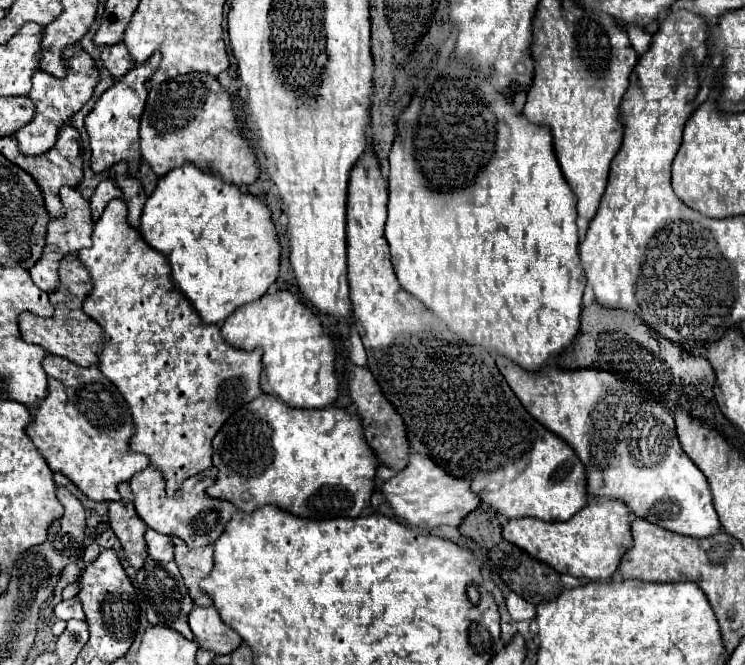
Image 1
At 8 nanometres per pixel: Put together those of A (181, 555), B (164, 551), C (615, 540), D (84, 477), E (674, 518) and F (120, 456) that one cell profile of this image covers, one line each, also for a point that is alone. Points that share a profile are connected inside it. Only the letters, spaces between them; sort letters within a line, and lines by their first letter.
A
B
C
D F
E

